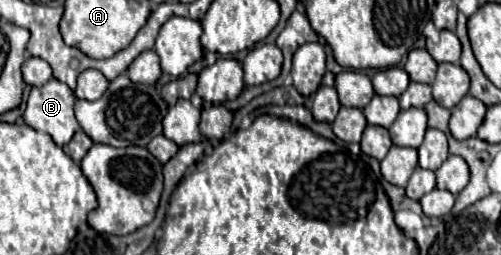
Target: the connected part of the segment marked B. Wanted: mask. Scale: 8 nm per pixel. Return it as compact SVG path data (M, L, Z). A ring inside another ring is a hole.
M53 77L45 85L31 89L23 119L29 127L51 135L51 139L63 147L79 129L73 105L75 93Z

